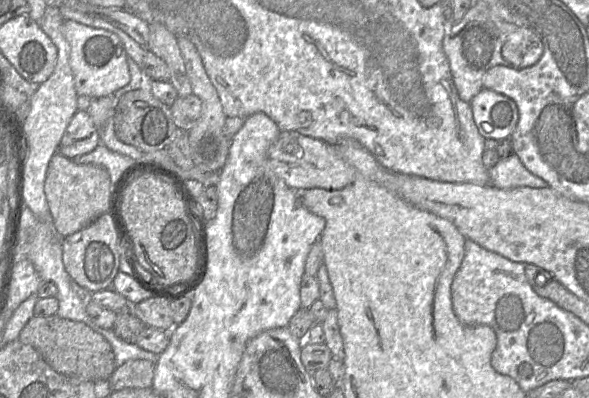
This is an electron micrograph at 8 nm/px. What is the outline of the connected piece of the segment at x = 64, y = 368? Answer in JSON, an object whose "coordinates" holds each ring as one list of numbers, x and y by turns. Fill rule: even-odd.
{"coordinates":[[56,314,33,316,22,329,19,340,34,347,55,371,70,377,93,382,108,380,116,368,112,346,100,333,83,322,60,318]]}

